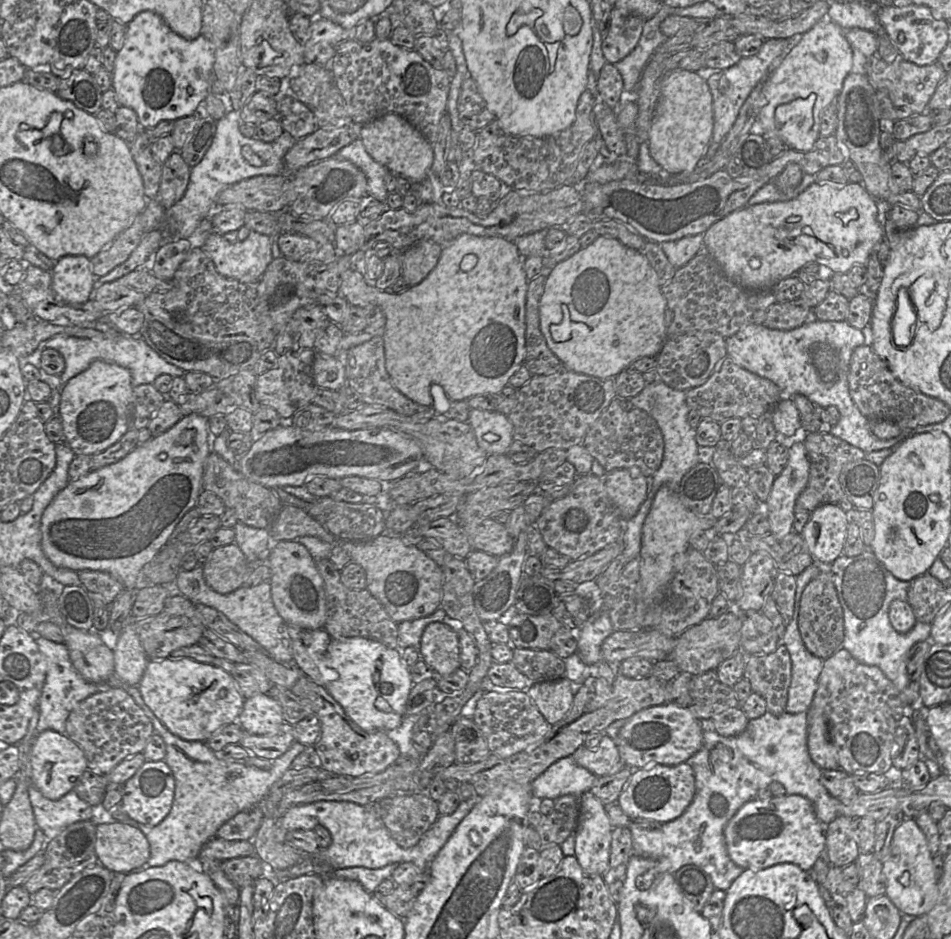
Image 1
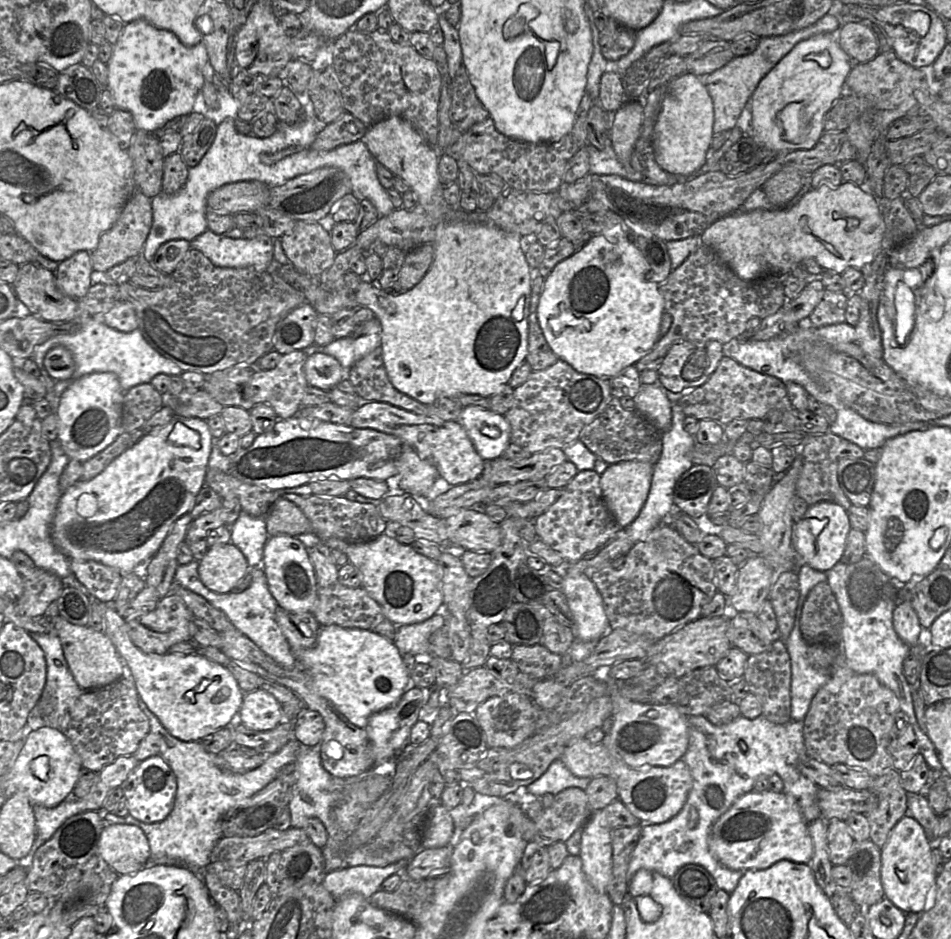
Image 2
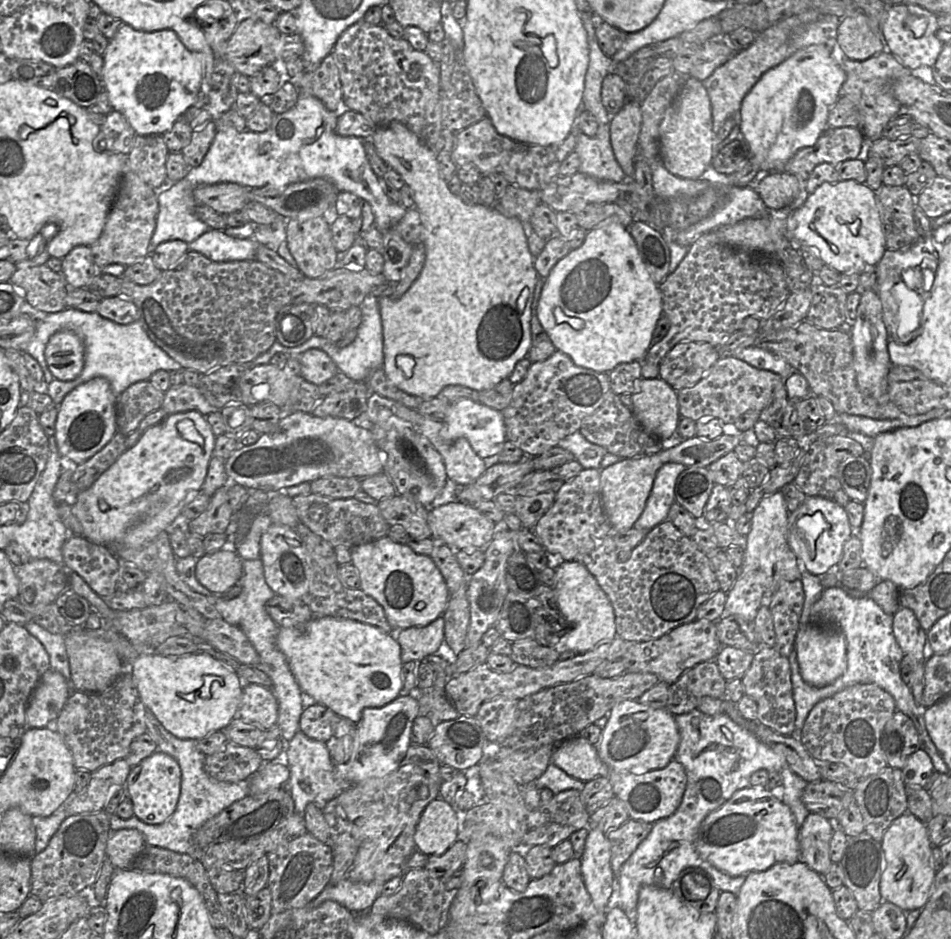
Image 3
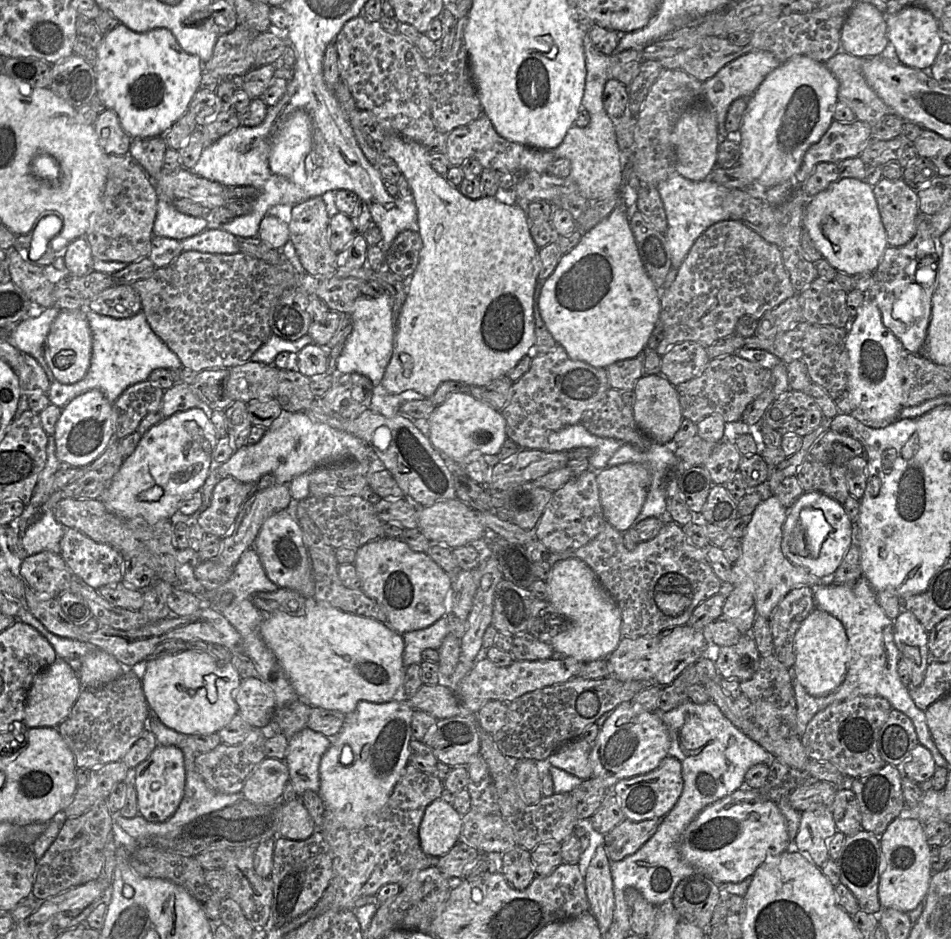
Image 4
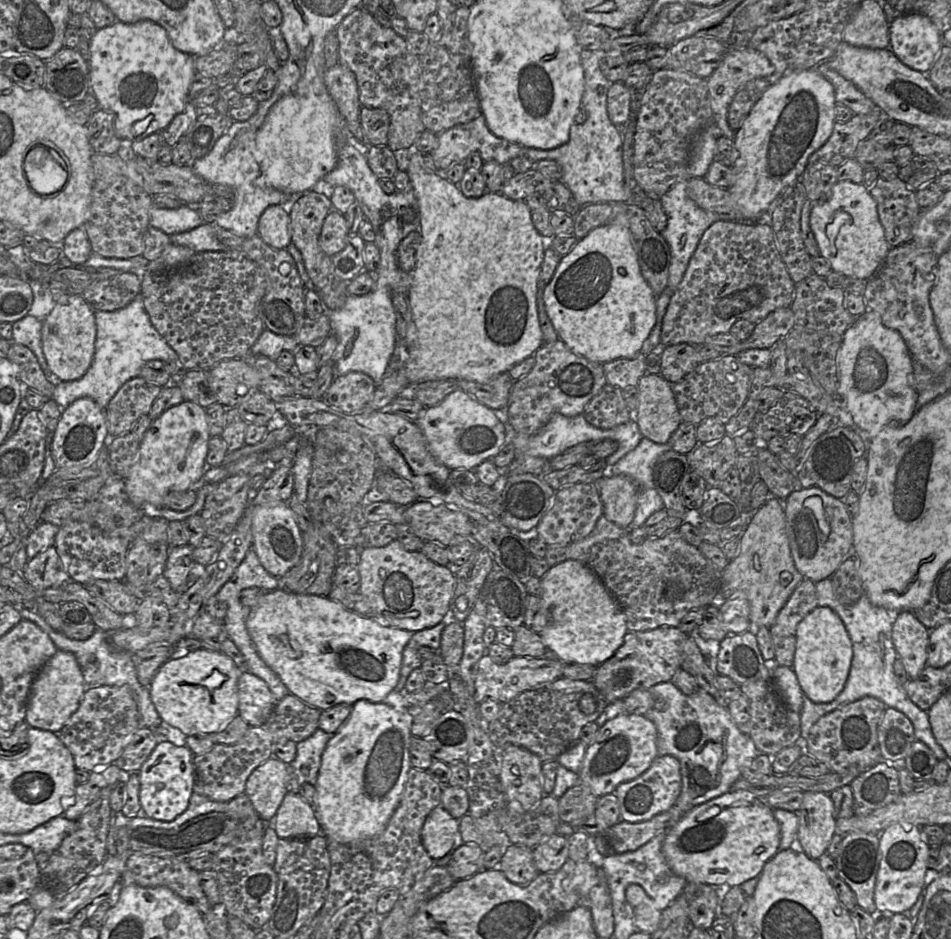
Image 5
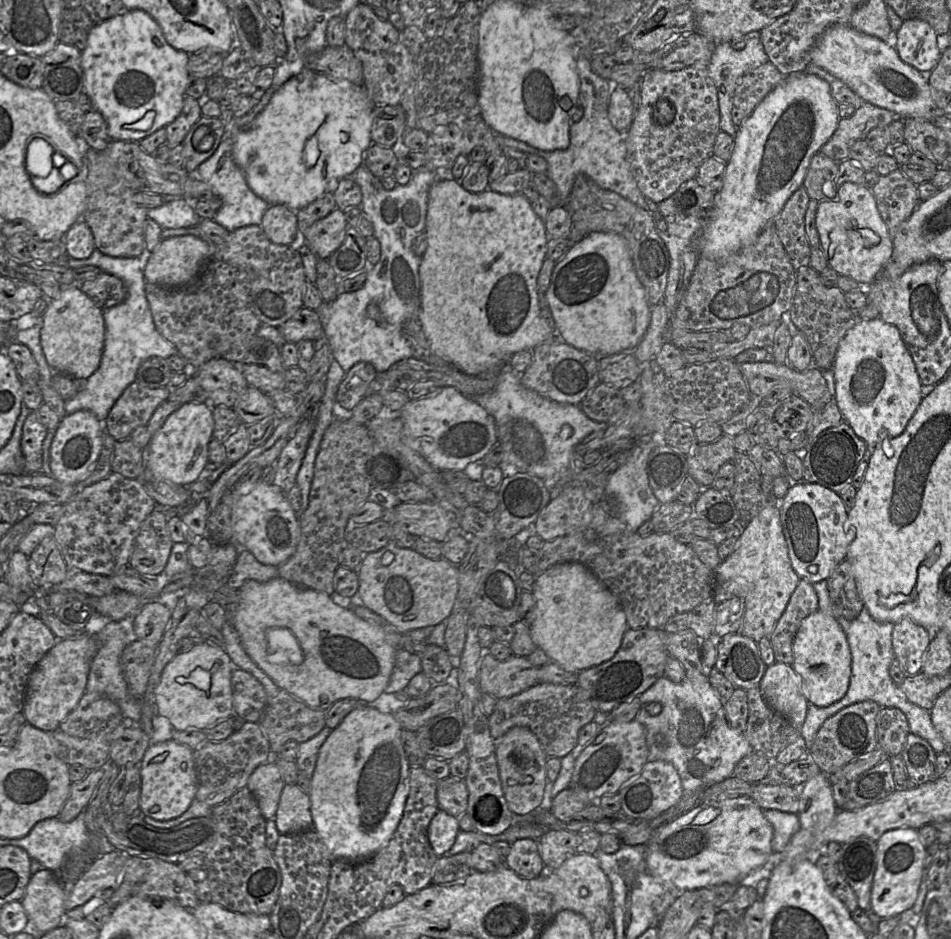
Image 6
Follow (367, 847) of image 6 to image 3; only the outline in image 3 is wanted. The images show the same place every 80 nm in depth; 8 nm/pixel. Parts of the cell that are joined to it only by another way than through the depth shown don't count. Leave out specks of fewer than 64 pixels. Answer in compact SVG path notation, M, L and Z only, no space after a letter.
M418 690L413 694L400 695L383 707L363 709L360 722L355 724L357 730L349 760L334 766L334 778L340 782L342 790L369 778L387 776L399 768L412 744L412 725L419 715L417 693Z

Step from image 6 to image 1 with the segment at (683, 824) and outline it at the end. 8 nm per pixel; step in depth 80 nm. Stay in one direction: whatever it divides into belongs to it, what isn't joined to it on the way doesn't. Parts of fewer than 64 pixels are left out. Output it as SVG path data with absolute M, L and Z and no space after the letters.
M801 795L773 796L770 800L752 799L746 802L729 820L724 837L730 859L744 869L761 870L779 863L794 863L805 871L811 871L817 859L826 850L825 825L817 817L815 809Z

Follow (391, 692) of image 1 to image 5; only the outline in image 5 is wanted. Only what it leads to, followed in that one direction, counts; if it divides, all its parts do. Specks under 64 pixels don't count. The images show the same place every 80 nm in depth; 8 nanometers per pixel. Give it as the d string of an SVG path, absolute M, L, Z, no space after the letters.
M282 589L267 591L260 597L257 605L251 608L251 612L246 621L246 626L260 657L279 676L290 694L293 694L321 711L328 710L338 704L348 704L353 706L355 702L361 699L368 700L372 703L382 703L398 683L403 650L412 635L415 633L390 626L382 626L371 618L348 610L344 605L330 599L328 596L296 594Z

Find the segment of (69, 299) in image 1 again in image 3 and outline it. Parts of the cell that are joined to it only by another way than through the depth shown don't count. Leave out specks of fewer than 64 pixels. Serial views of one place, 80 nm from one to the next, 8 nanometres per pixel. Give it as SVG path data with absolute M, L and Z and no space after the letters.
M78 245L63 259L61 270L67 284L72 288L83 288L98 272L90 246Z

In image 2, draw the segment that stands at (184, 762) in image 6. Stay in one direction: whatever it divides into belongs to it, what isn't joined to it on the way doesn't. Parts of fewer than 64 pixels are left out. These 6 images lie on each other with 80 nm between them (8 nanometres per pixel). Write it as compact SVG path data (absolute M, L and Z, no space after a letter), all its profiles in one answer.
M159 754L139 762L123 782L122 789L129 815L144 823L155 823L163 821L172 811L177 780L171 767Z

